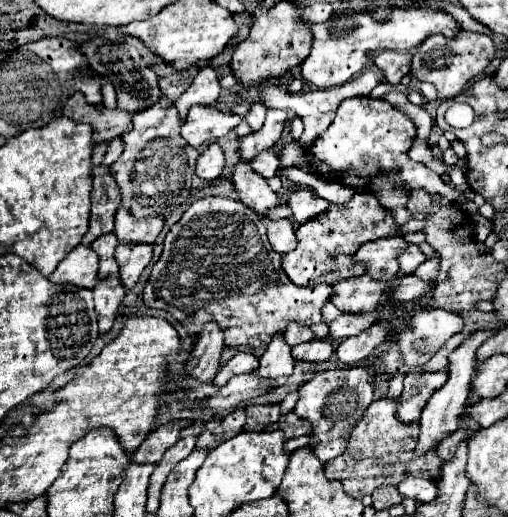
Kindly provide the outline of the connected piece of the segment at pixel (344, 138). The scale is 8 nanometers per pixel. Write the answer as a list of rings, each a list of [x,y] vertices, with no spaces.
[[[348,98],[338,106],[336,118],[330,124],[330,128],[316,138],[316,142],[306,148],[308,162],[312,164],[314,172],[326,180],[340,182],[350,188],[368,188],[370,180],[360,178],[372,178],[380,170],[400,170],[398,180],[404,188],[424,188],[430,194],[440,194],[450,202],[456,202],[460,198],[460,192],[446,184],[436,172],[430,172],[420,162],[412,162],[408,158],[408,150],[416,138],[416,128],[412,120],[394,108],[390,102],[382,98]]]

